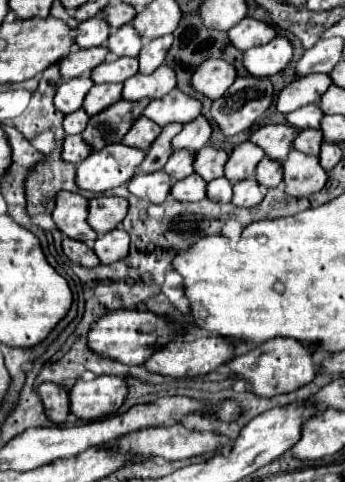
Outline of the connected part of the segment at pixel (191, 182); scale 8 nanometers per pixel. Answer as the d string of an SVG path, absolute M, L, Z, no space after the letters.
M192 173L190 177L176 181L170 189L170 195L182 203L202 201L206 199L206 181L202 181L202 177L198 177L196 173Z

